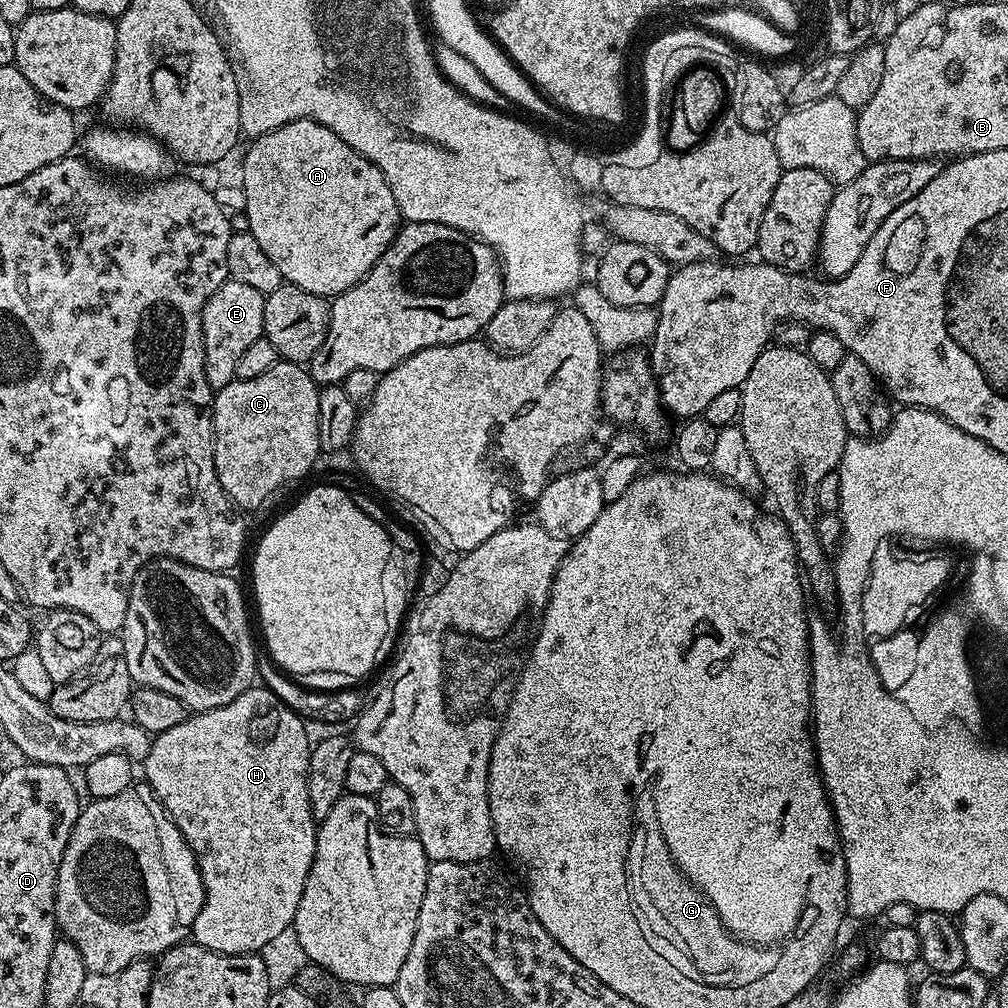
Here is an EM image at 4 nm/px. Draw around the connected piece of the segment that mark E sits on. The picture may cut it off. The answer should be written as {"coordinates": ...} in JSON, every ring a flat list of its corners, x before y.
{"coordinates":[[231,278,225,280,223,286,214,290,214,294,206,302,202,310,202,342,204,343,204,365,206,366,206,378,213,390,225,388,231,380,236,379,238,370,238,358,250,347,250,342,258,342,258,338,264,334,264,297,265,293,245,286,242,282]]}

